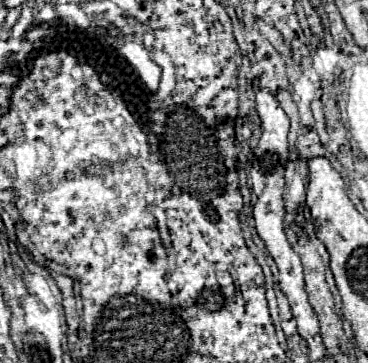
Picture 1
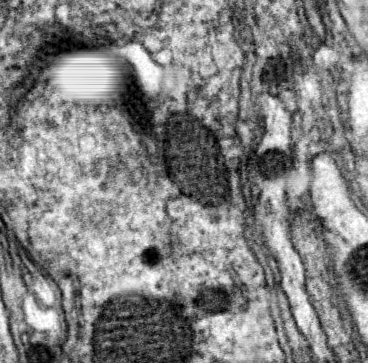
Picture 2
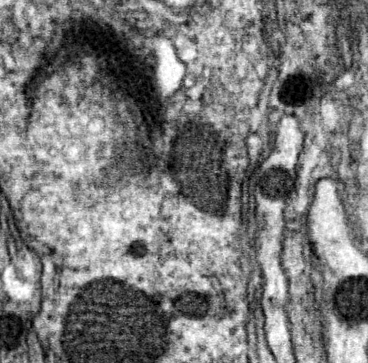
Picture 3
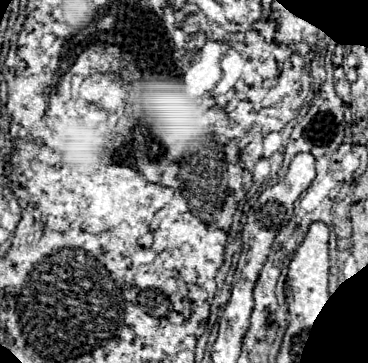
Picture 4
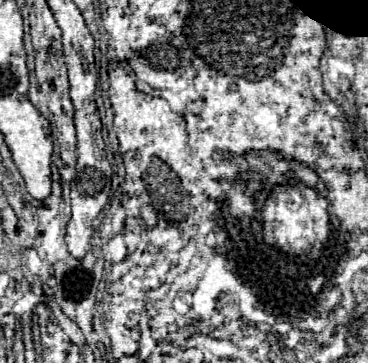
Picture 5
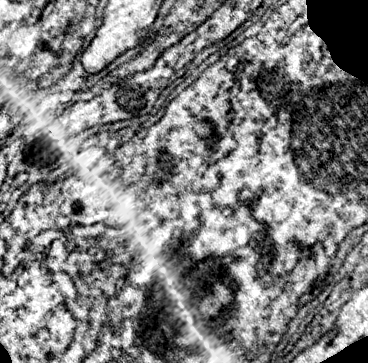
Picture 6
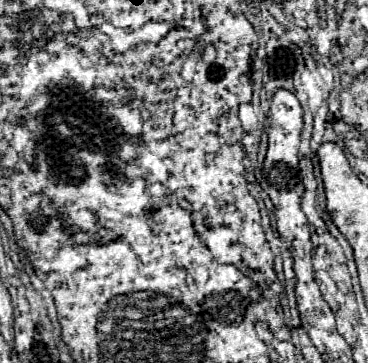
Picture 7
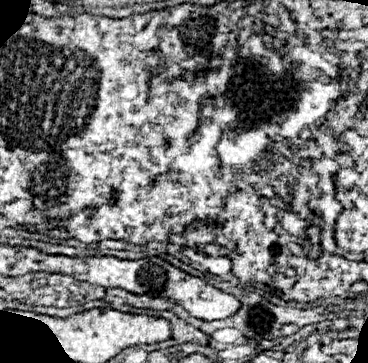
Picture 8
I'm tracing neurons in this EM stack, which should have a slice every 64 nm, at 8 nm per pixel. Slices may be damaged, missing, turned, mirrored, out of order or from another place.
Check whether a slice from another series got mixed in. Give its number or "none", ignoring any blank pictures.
none

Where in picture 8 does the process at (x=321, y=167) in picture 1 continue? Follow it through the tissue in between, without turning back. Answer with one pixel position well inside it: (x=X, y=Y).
(x=90, y=338)

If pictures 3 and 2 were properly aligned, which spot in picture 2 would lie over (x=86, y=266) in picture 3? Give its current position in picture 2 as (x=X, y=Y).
(x=104, y=283)

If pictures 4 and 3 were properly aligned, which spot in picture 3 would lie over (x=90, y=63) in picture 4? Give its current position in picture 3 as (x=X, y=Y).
(x=57, y=100)

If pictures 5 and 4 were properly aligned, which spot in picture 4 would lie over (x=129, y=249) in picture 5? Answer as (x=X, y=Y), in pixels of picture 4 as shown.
(x=261, y=141)

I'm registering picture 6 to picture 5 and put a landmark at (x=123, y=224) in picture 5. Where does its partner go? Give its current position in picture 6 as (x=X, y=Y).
(x=111, y=151)

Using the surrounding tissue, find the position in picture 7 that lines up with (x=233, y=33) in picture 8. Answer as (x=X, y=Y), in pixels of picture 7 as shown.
(x=28, y=187)

